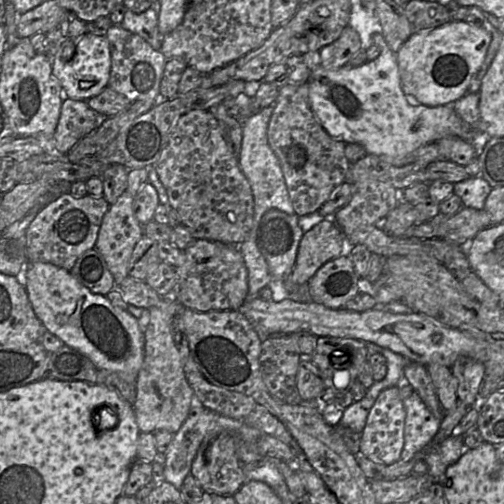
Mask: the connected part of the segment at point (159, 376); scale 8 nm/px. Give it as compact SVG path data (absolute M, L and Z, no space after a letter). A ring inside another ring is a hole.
M172 296L162 297L157 306L149 311L149 323L144 333L144 360L136 380L136 399L133 404L136 424L142 433L154 433L157 430L166 430L175 434L187 419L194 404L194 394L190 387L182 365L179 347L174 343L171 333L171 323L185 307Z

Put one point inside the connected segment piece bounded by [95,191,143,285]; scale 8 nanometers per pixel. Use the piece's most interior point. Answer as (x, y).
(120, 230)

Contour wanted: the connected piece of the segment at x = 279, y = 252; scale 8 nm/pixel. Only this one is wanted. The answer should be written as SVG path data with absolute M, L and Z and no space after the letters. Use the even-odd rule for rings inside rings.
M268 210L257 229L256 243L274 280L290 276L304 231L296 214Z

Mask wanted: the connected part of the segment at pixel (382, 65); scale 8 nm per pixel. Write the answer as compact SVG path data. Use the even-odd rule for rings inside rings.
M387 43L380 48L379 56L357 67L339 69L313 67L308 79L309 100L312 111L335 140L361 144L367 154L404 157L419 147L437 142L447 136L457 136L467 142L475 137L487 137L477 125L465 123L453 107L421 105L402 89L396 53Z

